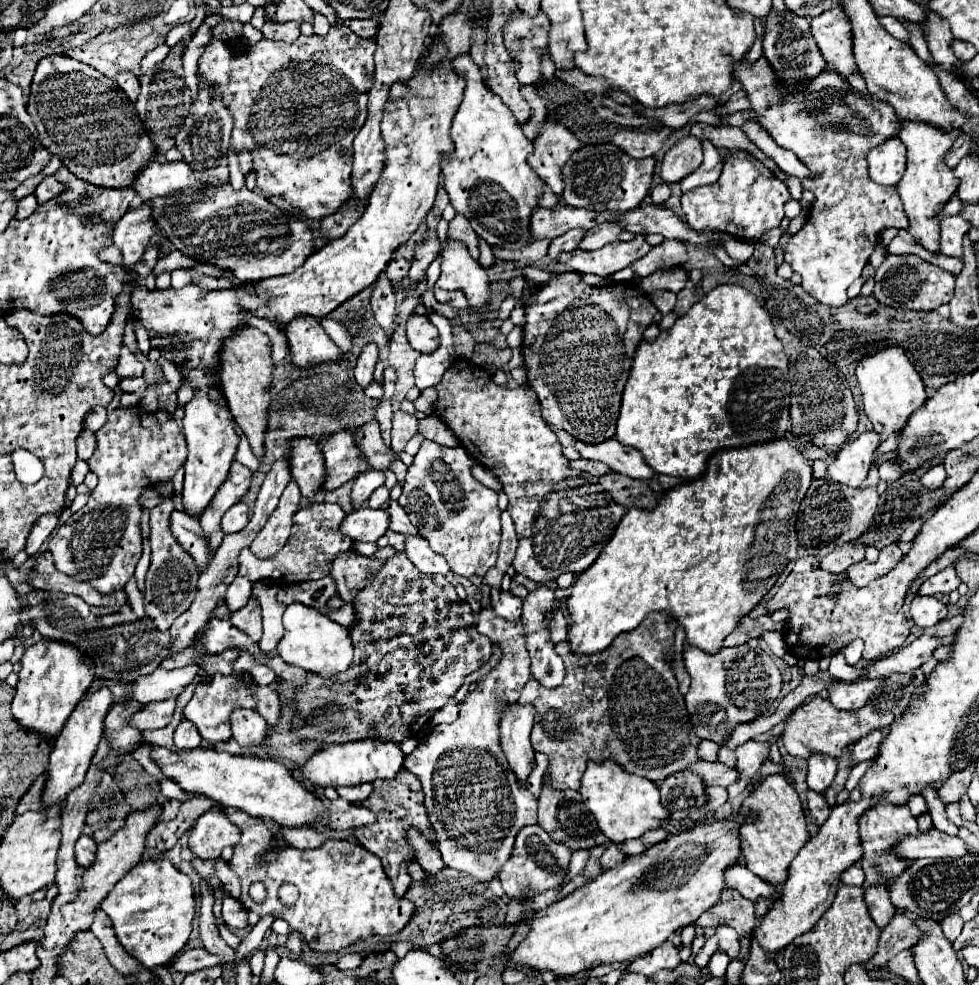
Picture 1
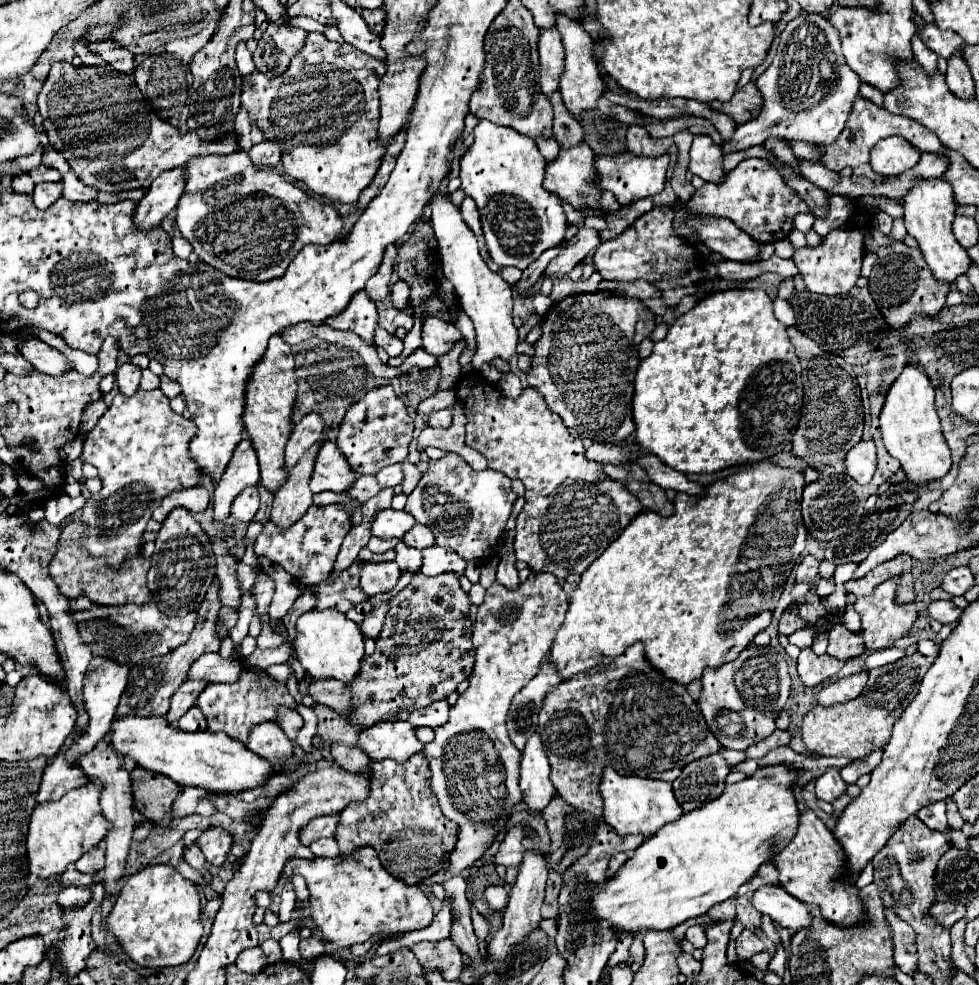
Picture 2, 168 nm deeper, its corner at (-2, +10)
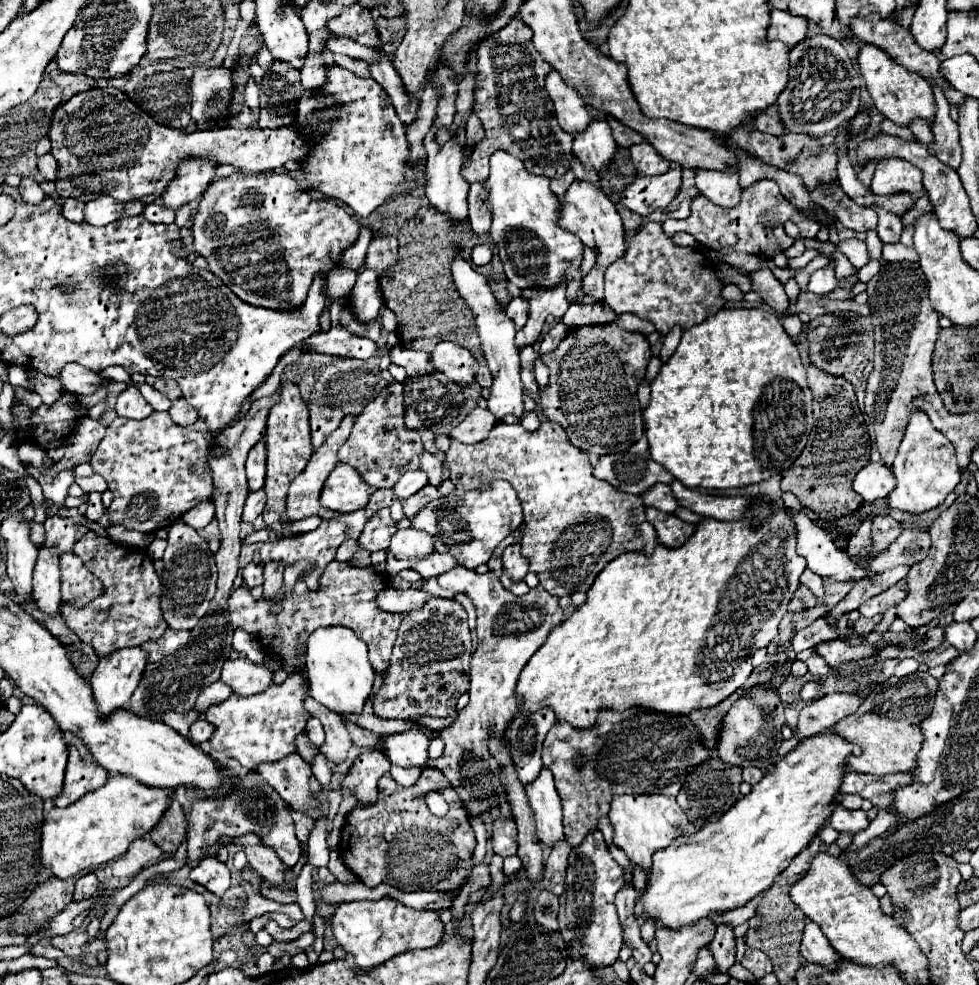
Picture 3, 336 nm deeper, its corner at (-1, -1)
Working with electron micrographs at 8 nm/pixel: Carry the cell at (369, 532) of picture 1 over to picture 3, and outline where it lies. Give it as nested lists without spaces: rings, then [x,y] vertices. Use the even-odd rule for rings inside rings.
[[[415,528],[397,530],[395,536],[391,538],[389,550],[399,560],[409,560],[409,558],[423,560],[423,558],[427,558],[429,554],[435,552],[431,536],[421,532],[421,530],[415,530]]]

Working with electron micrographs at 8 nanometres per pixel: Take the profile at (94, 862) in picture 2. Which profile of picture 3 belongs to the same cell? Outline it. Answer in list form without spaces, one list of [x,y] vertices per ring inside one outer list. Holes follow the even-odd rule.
[[[85,874],[75,884],[75,896],[73,896],[73,900],[79,902],[79,900],[85,900],[85,898],[91,898],[91,896],[95,896],[97,890],[99,890],[97,876],[95,874]]]

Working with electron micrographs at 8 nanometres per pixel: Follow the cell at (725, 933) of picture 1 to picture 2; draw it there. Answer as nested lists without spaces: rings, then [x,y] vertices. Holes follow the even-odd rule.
[[[744,929],[740,933],[740,937],[736,939],[736,953],[738,953],[738,957],[750,959],[758,951],[764,951],[764,941],[760,937],[756,937],[752,931]]]

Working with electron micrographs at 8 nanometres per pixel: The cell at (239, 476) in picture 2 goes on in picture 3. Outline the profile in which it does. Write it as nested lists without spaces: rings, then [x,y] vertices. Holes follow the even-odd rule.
[[[261,440],[259,444],[255,444],[255,448],[251,448],[247,458],[247,478],[251,492],[263,488],[265,484],[265,472],[267,472],[265,462],[267,462],[267,452],[265,452],[265,442]]]

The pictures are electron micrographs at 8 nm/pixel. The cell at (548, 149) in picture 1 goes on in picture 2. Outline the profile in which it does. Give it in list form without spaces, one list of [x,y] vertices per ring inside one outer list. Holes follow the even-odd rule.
[[[578,143],[570,149],[560,147],[558,157],[546,163],[544,189],[568,201],[574,209],[584,205],[600,207],[600,189],[592,185],[592,181],[596,181],[592,173],[592,155],[586,143]]]

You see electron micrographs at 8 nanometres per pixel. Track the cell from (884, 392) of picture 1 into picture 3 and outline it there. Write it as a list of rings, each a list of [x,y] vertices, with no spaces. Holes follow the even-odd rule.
[[[915,410],[909,418],[905,438],[893,462],[893,474],[897,478],[897,488],[887,498],[889,506],[899,508],[909,514],[923,514],[927,510],[941,506],[945,498],[961,482],[953,444],[939,430],[933,428],[931,420],[927,418],[923,410]]]

